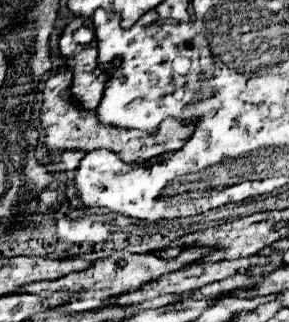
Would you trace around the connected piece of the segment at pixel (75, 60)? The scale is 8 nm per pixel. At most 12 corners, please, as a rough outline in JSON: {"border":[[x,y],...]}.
{"border":[[77,17],[59,37],[73,73],[69,87],[81,109],[101,101],[107,75],[97,67],[95,43],[77,45],[73,31],[91,25]]}

